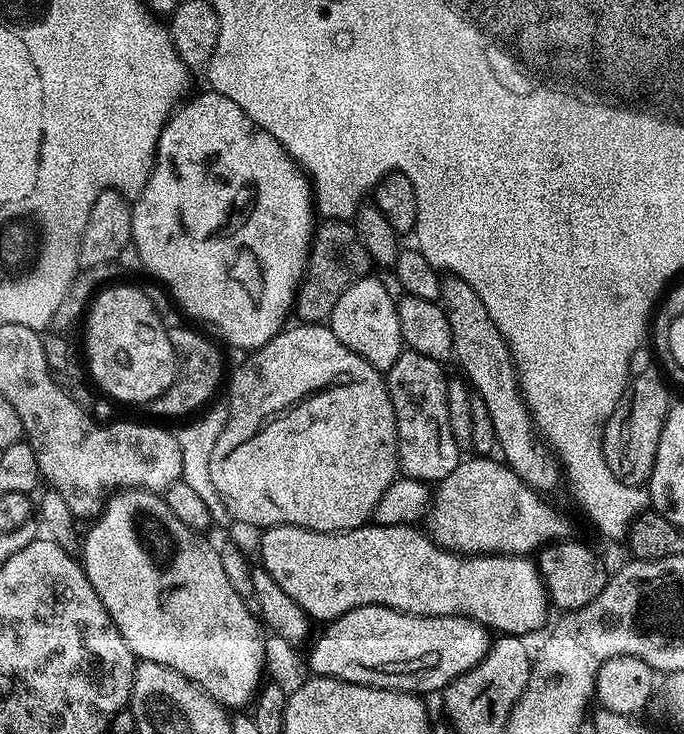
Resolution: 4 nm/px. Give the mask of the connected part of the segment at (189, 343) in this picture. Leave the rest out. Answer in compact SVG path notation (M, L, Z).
M169 327L168 337L170 338L173 348L176 349L178 357L176 380L158 399L151 401L151 403L147 405L146 411L152 415L149 416L152 418L160 418L156 416L188 415L188 417L191 417L193 414L199 413L201 409L213 399L211 396L215 394L216 387L220 384L220 379L222 379L221 384L225 379L224 360L220 357L219 350L216 349L202 333L195 332L192 328Z

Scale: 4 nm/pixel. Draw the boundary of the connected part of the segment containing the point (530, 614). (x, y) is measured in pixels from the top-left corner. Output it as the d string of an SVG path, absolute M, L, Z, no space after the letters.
M369 522L349 532L315 532L279 524L259 533L259 563L313 621L331 622L355 608L381 604L415 616L465 616L505 636L524 638L527 632L536 632L543 626L550 601L537 565L528 561L531 559L503 554L457 554L441 548L431 535L423 536L420 530L410 524Z

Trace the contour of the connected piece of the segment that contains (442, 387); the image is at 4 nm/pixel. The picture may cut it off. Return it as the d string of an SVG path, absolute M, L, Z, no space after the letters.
M411 350L401 351L398 362L386 373L386 383L390 402L394 406L396 419L396 442L398 445L398 468L409 480L439 482L445 480L460 465L462 449L454 442L454 434L450 434L450 414L446 414L446 390L448 380L444 376L445 365L434 358L426 358L426 354L418 354Z

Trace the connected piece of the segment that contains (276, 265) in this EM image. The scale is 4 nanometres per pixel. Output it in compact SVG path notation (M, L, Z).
M205 90L201 96L193 98L189 104L181 103L173 111L165 124L160 141L156 147L156 160L152 163L152 172L146 186L135 197L132 204L132 244L134 252L140 255L142 263L148 267L152 276L157 276L172 291L172 296L184 307L188 316L201 320L204 324L213 324L236 348L255 350L270 342L285 325L284 318L289 316L296 302L296 289L305 277L308 267L308 250L312 247L314 235L314 193L309 177L303 168L292 159L288 151L271 134L262 130L230 98L222 94Z

